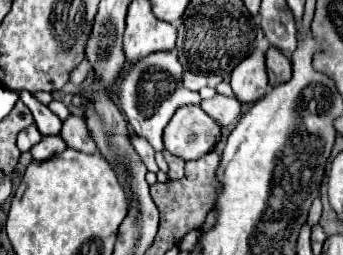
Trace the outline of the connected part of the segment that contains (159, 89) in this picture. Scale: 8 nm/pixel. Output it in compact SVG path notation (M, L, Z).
M156 52L146 56L144 60L130 66L130 74L120 78L120 110L124 112L128 124L134 134L146 138L150 146L160 152L164 150L162 130L170 122L172 114L181 106L188 104L200 105L202 98L196 92L190 92L182 86L182 64L178 62L174 52Z

